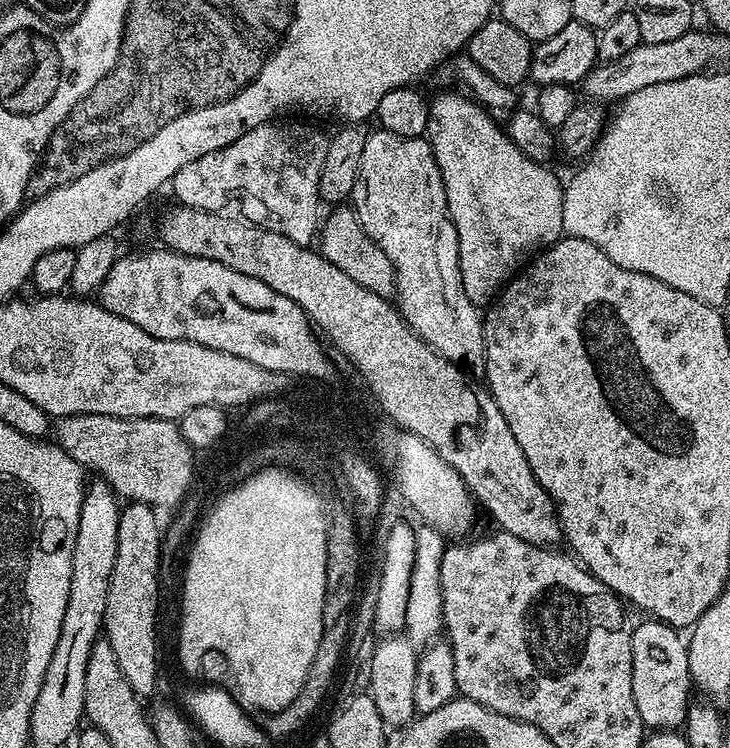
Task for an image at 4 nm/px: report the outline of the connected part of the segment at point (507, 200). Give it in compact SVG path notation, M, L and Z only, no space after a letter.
M456 91L431 97L426 139L436 156L438 170L445 183L449 216L457 228L462 285L470 302L488 306L495 301L504 285L521 271L525 261L565 235L562 222L565 185L562 180L560 184L551 167L526 158L526 154L514 146L507 131L492 121L493 113L489 109L463 91Z

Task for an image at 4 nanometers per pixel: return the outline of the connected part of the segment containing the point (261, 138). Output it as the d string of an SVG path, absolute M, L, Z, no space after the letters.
M269 122L257 128L249 128L246 134L242 134L242 138L230 146L202 154L202 158L194 158L194 162L186 162L186 166L182 166L182 170L178 170L178 174L174 174L170 181L170 189L177 196L176 200L186 207L231 214L242 221L284 235L294 243L311 245L322 224L321 214L319 216L322 201L318 178L322 174L322 162L326 162L329 137L323 136L312 122L280 123L284 122Z

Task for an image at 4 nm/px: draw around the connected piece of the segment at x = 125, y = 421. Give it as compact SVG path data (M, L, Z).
M70 415L59 417L54 424L55 441L81 467L93 467L113 492L131 503L148 504L157 509L177 507L194 482L194 450L183 438L173 420L156 418L114 418L108 415Z

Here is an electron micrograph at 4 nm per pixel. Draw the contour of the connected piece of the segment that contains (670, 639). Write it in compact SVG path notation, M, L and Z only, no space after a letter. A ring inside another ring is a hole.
M648 618L645 621L645 624L637 623L632 629L634 706L638 706L645 729L658 732L676 730L688 717L688 695L694 692L688 645L677 629L659 620Z

